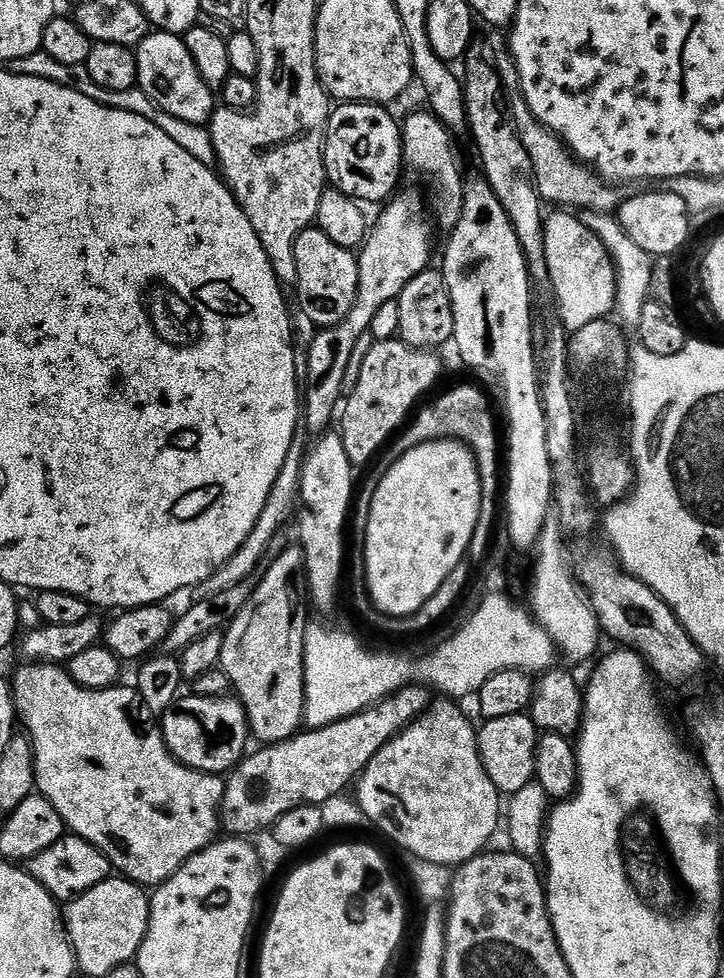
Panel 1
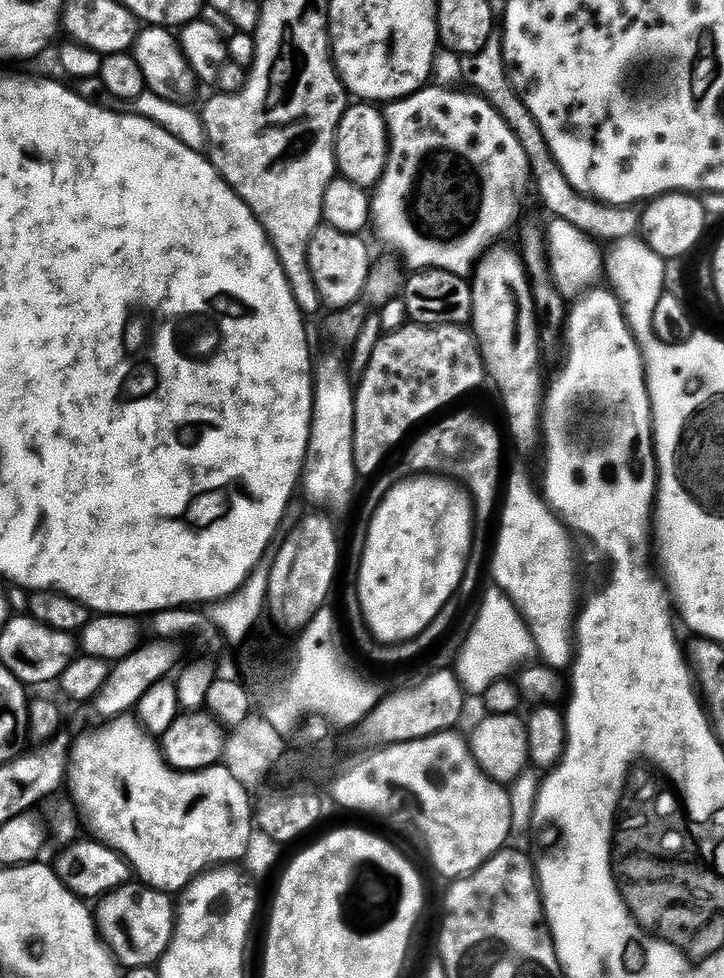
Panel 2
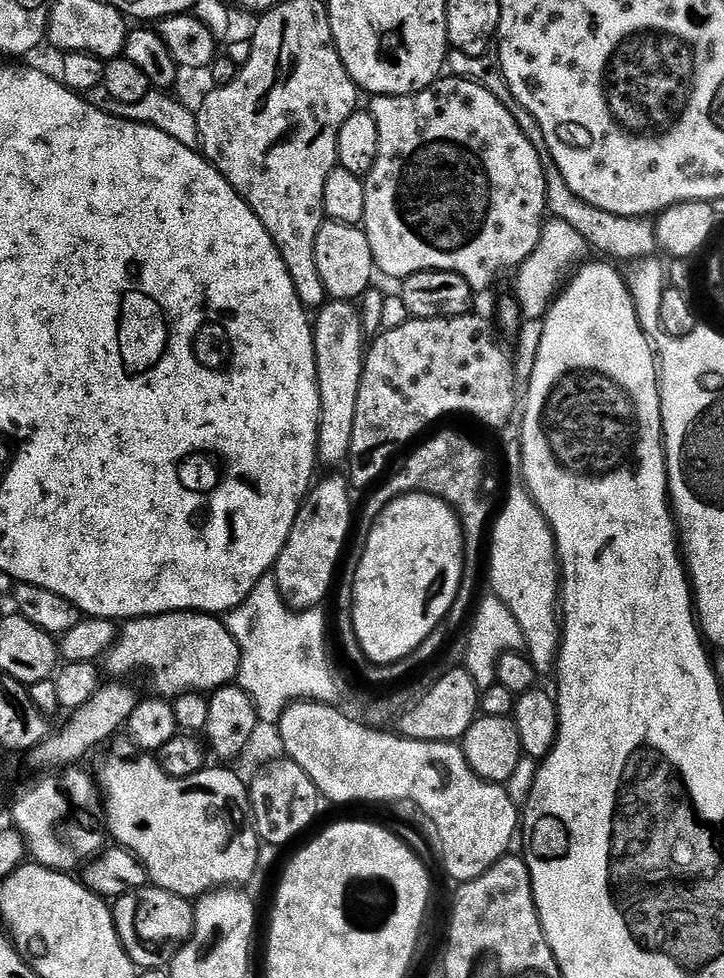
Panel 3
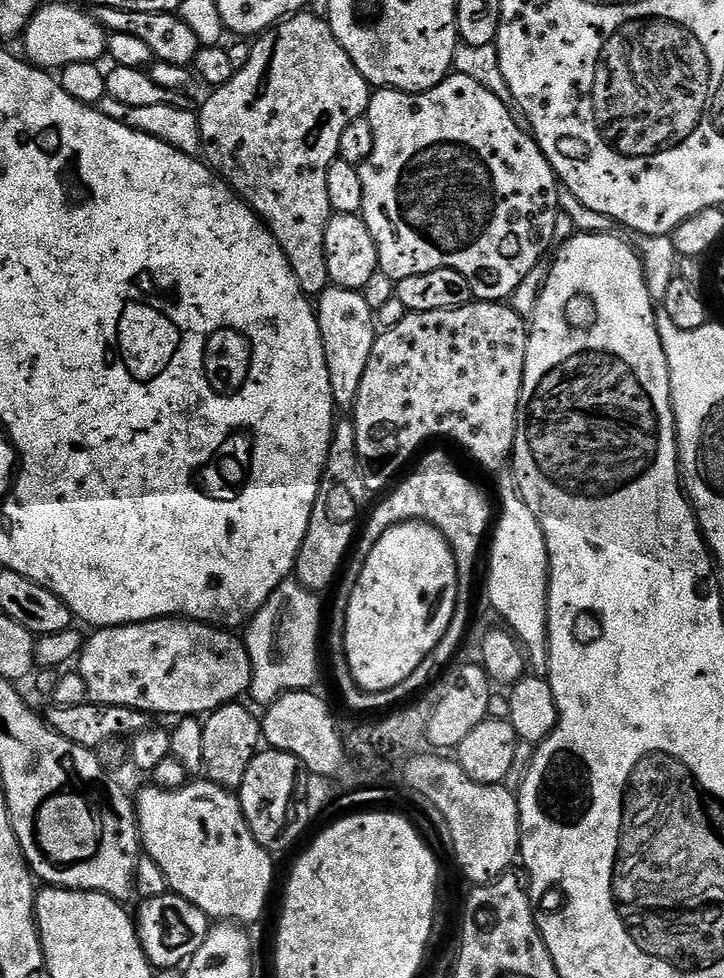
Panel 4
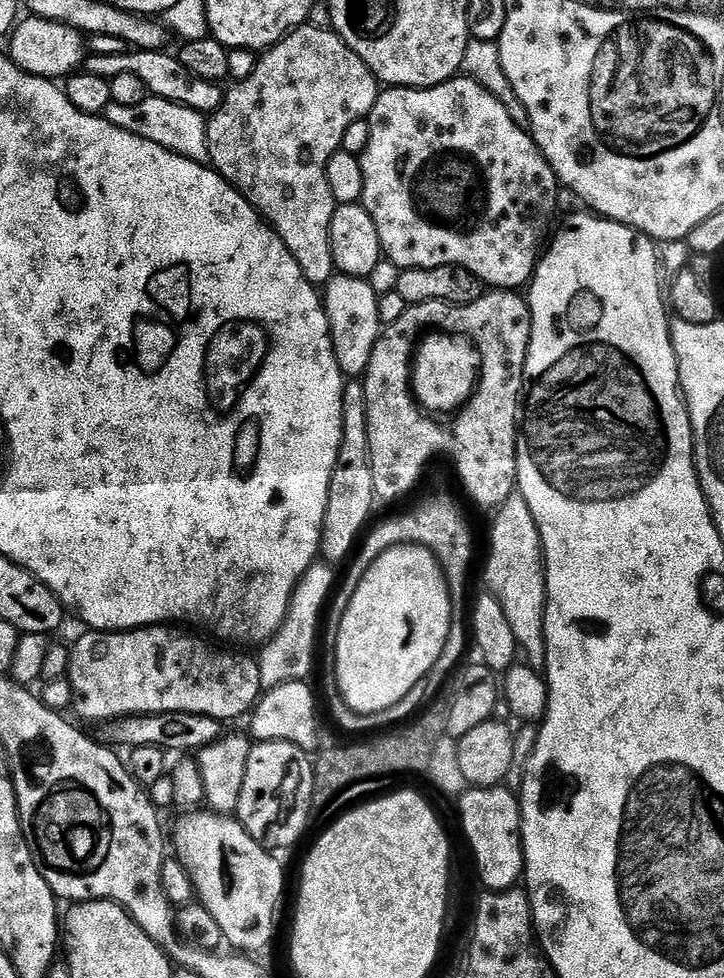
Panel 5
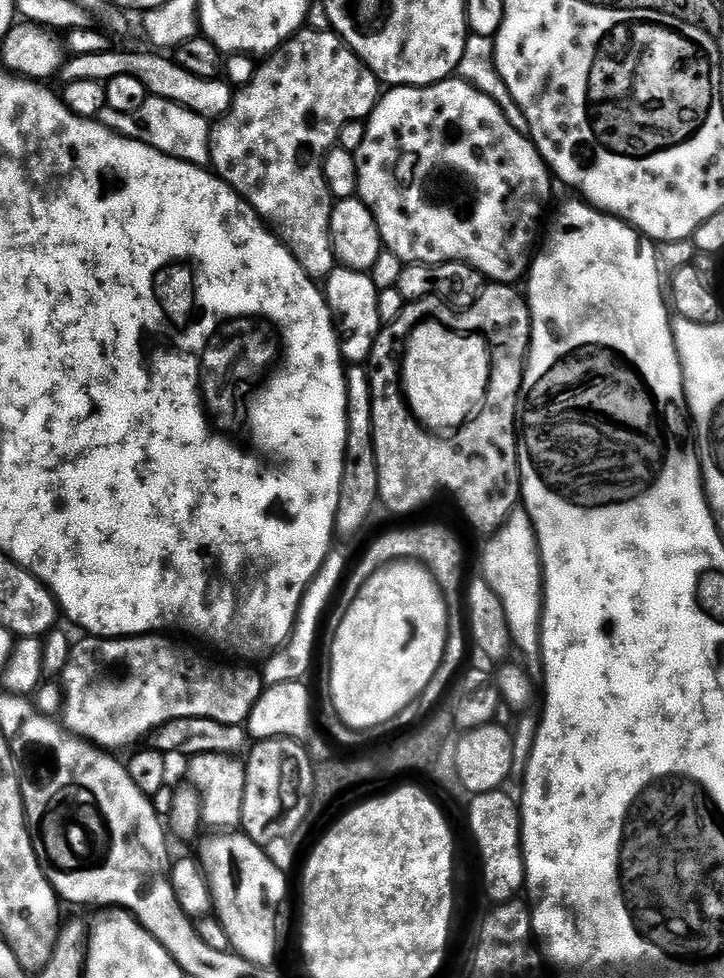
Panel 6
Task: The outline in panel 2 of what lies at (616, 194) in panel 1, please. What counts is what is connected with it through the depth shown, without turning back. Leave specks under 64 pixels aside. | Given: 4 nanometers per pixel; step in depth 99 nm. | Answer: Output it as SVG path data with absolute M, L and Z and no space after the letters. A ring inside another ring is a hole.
M493 30L490 42L486 42L486 46L482 46L480 52L463 57L459 63L461 70L464 71L464 80L468 83L465 85L471 86L484 99L489 100L499 110L500 117L510 126L510 130L514 130L518 142L522 142L522 150L526 150L528 159L531 183L536 183L536 192L540 195L545 210L549 212L548 216L562 222L570 222L571 226L576 226L578 230L596 238L619 238L625 235L624 223L627 222L628 216L624 212L627 211L610 204L602 204L590 196L583 196L574 186L570 186L566 174L562 174L538 122L532 117L530 110L526 110L522 98L512 87L508 65L504 63L503 35Z

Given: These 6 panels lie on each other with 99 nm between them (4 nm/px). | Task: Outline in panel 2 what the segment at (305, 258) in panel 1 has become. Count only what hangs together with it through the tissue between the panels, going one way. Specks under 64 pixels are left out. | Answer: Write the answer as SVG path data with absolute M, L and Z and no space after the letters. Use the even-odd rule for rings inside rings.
M327 226L314 230L314 238L310 238L310 274L314 274L314 286L318 286L320 299L327 307L329 304L329 309L346 309L360 300L363 294L368 274L374 265L374 257L368 253L364 238L360 234L334 230Z

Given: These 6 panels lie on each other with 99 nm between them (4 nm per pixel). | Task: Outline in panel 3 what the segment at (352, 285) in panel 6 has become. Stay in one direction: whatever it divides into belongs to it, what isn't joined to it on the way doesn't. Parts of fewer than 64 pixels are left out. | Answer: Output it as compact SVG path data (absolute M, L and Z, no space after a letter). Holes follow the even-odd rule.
M329 299L314 316L312 329L314 358L320 395L320 425L316 454L321 465L343 465L348 459L354 434L354 413L358 411L358 386L362 386L366 337L360 309L350 300Z

